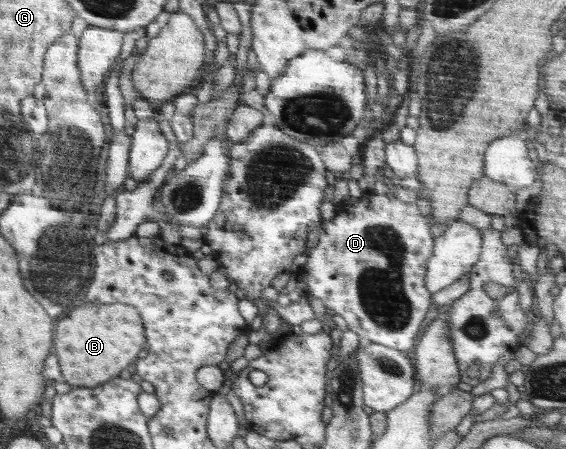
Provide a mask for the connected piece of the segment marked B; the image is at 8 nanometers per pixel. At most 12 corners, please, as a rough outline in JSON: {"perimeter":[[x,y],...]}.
{"perimeter":[[88,304],[60,321],[66,383],[117,379],[149,343],[141,310]]}

